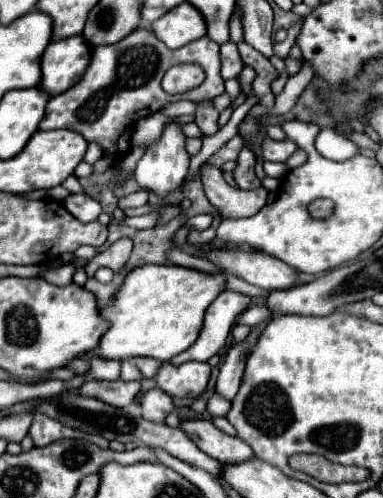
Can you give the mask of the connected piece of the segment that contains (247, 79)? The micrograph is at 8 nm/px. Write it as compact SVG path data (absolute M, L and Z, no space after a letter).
M243 68L243 72L241 72L241 76L239 76L239 82L243 84L243 94L251 94L253 92L253 88L251 88L251 84L253 84L253 78L255 78L255 72L251 70L251 68Z

